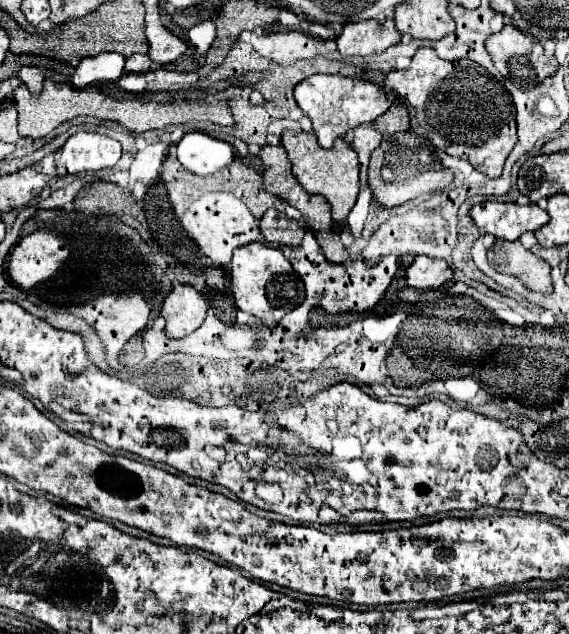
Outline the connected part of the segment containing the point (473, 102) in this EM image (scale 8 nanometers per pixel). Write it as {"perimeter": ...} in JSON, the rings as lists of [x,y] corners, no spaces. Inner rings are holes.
{"perimeter":[[[422,46],[414,54],[412,64],[406,70],[388,72],[386,86],[394,90],[406,104],[410,112],[410,128],[416,134],[426,136],[436,150],[470,160],[470,164],[478,172],[490,178],[498,178],[502,174],[504,162],[518,142],[516,112],[512,106],[512,96],[508,94],[504,84],[498,82],[488,70],[468,58],[454,62],[442,60],[438,58],[434,48]],[[454,102],[462,102],[462,106],[478,106],[478,122],[492,124],[472,124],[472,120],[456,120]]]}

